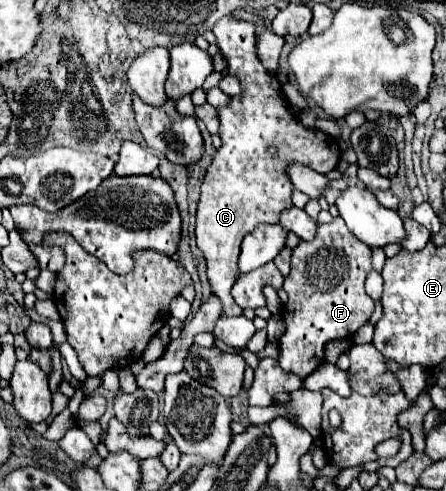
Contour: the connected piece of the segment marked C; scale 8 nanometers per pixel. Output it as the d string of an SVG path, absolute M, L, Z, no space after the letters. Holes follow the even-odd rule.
M225 16L217 22L213 34L217 36L217 46L227 60L229 74L241 80L243 92L239 96L231 96L227 106L217 108L219 136L223 144L201 184L195 242L207 260L207 278L213 294L221 300L223 316L239 316L241 308L235 304L231 288L237 280L241 240L257 224L279 222L281 212L293 206L293 184L285 172L289 164L297 162L317 170L319 174L327 174L339 164L341 150L333 136L317 128L305 128L293 114L281 82L277 76L269 74L257 58L255 24ZM269 148L275 148L277 152L271 154Z

